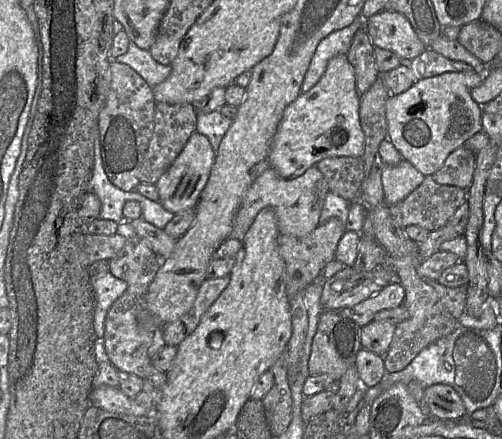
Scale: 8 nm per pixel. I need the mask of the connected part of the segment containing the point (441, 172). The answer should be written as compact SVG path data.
M463 145L449 154L443 166L432 174L439 184L468 190L475 171L475 153Z

